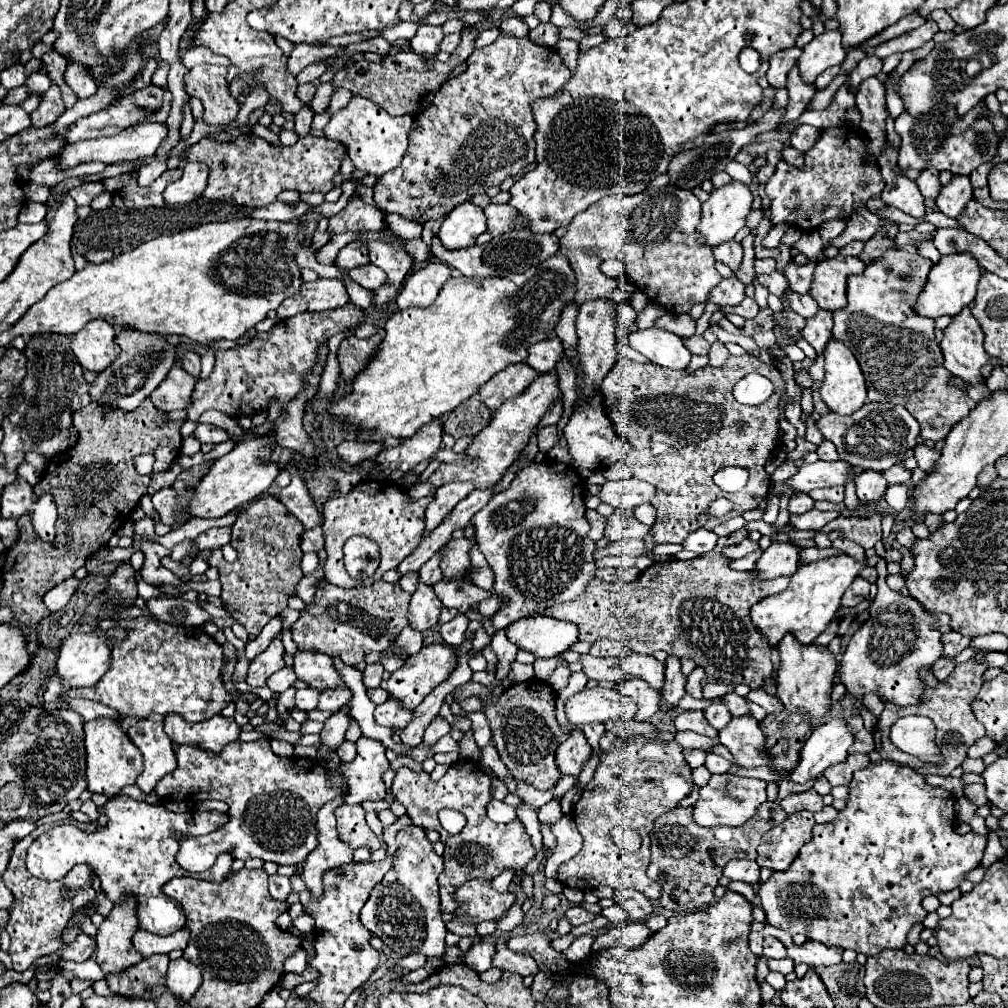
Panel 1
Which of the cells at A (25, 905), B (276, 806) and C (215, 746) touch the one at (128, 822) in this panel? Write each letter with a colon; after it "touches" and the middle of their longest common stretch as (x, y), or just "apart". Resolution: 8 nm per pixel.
A: touches (51, 880)
B: touches (193, 835)
C: apart

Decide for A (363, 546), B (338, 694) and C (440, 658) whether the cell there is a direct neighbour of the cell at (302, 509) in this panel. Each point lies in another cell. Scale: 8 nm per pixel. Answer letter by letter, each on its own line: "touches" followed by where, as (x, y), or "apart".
A: apart
B: apart
C: apart

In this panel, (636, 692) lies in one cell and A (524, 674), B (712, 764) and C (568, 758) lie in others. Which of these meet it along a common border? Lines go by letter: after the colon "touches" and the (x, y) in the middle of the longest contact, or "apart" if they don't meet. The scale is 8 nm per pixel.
A: apart
B: apart
C: apart

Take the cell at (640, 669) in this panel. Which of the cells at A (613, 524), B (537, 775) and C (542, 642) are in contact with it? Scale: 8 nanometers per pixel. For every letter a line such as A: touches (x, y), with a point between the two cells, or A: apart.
A: apart
B: apart
C: apart

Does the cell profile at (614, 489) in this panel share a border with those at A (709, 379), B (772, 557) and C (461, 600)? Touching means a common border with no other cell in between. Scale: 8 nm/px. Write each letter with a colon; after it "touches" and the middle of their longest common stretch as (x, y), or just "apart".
A: touches (649, 483)
B: apart
C: apart

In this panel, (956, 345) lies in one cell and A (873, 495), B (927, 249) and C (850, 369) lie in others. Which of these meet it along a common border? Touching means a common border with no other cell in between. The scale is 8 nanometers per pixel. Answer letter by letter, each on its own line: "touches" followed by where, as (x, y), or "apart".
A: apart
B: apart
C: apart

